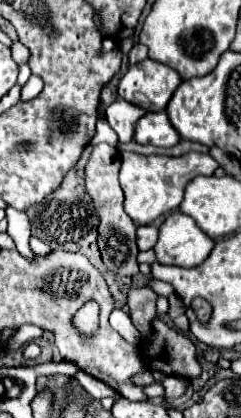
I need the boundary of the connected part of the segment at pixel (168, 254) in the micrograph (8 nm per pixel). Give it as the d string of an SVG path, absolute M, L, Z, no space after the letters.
M175 211L161 223L159 241L153 251L159 263L195 267L209 257L213 245L213 239L209 239L191 217Z

